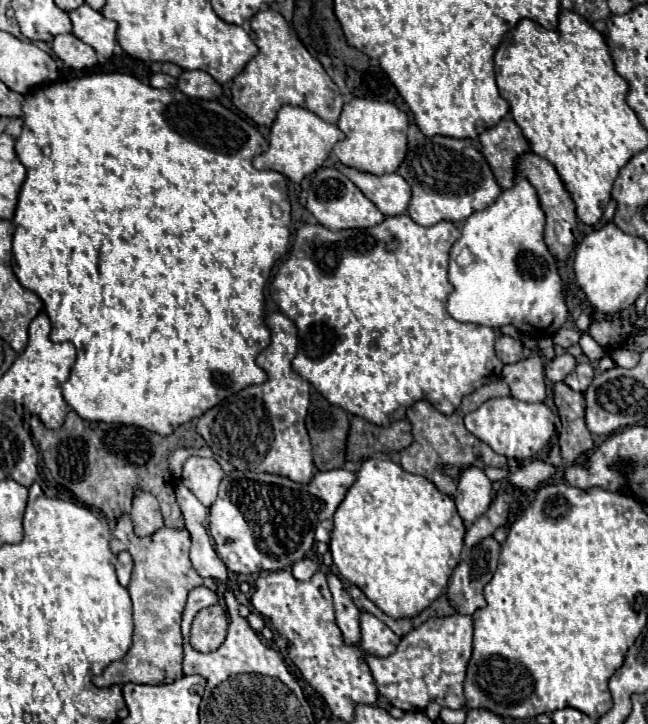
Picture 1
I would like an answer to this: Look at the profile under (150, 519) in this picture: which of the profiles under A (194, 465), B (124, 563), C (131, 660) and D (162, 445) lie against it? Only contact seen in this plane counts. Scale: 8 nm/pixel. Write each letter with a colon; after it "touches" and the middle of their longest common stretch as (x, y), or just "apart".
A: apart
B: apart
C: touches (140, 535)
D: touches (155, 497)

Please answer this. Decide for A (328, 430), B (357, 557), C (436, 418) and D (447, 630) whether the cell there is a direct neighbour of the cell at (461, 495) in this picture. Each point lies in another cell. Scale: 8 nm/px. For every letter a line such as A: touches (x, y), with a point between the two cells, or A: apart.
A: apart
B: touches (457, 512)
C: touches (473, 465)
D: apart

